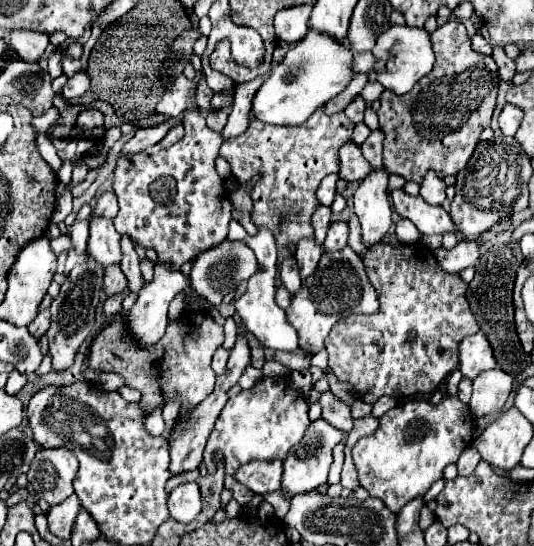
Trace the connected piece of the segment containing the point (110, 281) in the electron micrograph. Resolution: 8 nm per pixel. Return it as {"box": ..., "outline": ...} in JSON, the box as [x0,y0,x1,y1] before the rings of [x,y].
{"box":[103,265,127,297],"outline":[[[119,265],[105,269],[105,275],[103,275],[103,291],[107,293],[107,297],[113,297],[113,295],[123,293],[125,287],[127,287],[125,283],[127,283],[127,279],[123,279],[123,271],[119,271]]]}

